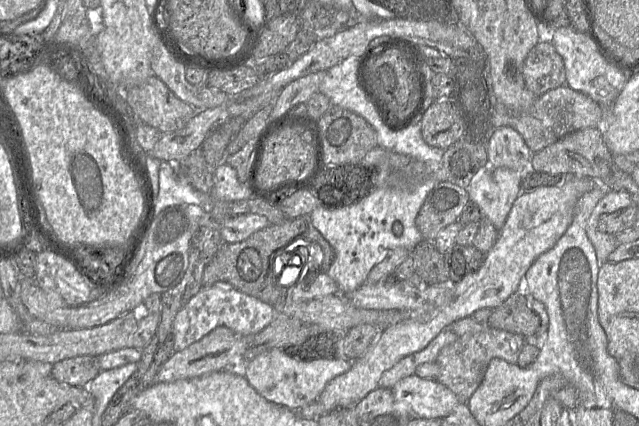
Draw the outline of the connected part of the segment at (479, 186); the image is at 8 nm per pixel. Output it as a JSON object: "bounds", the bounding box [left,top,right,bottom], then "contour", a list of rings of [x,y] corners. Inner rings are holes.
{"bounds":[466,165,521,231],"contour":[[[489,165],[473,176],[466,191],[469,201],[474,203],[499,231],[521,193],[520,182],[519,172]]]}

